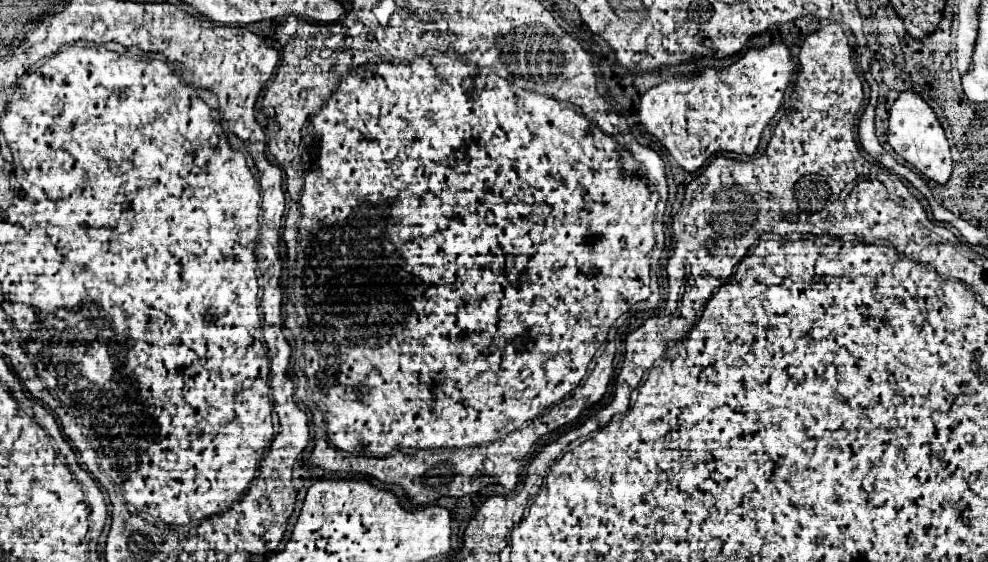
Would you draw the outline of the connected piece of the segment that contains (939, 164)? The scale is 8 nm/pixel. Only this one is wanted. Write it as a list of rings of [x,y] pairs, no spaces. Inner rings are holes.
[[[903,92],[895,100],[889,116],[889,134],[887,140],[891,148],[909,164],[913,164],[921,174],[927,178],[945,184],[951,176],[951,152],[949,152],[949,142],[945,136],[945,130],[933,112],[933,108],[917,94],[917,92]]]

